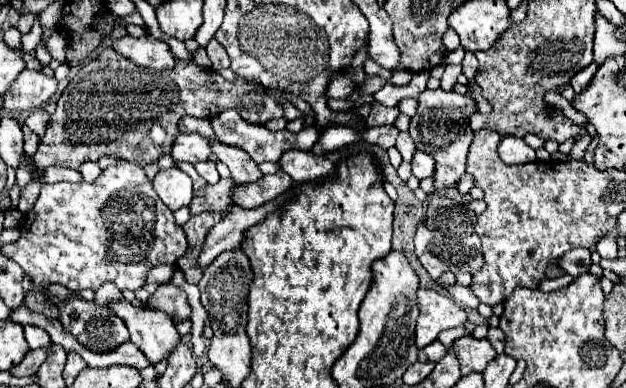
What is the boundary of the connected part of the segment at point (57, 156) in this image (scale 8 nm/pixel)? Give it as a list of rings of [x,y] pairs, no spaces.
[[[106,48],[92,62],[84,64],[78,70],[78,74],[70,80],[70,84],[58,98],[56,112],[52,114],[46,126],[46,134],[42,136],[36,154],[30,158],[36,164],[36,168],[48,168],[48,166],[80,168],[80,164],[86,160],[96,162],[104,154],[116,154],[144,168],[146,164],[158,162],[162,154],[172,154],[180,116],[190,114],[196,118],[212,118],[224,110],[236,110],[246,122],[256,124],[266,124],[268,120],[282,116],[282,106],[268,92],[246,84],[242,78],[228,82],[222,76],[218,76],[212,68],[200,68],[196,64],[188,64],[182,60],[178,60],[176,68],[172,70],[154,72],[136,66],[132,60],[124,58],[114,48]]]

